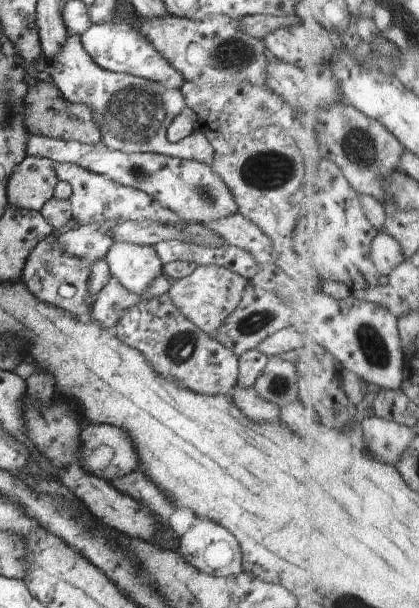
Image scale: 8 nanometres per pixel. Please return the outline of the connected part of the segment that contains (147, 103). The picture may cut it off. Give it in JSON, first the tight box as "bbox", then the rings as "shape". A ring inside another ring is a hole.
{"bbox":[47,35,214,165],"shape":[[[68,35],[62,48],[52,57],[47,59],[50,81],[60,90],[62,96],[73,103],[82,103],[92,108],[95,121],[102,131],[102,142],[110,147],[110,150],[125,151],[126,154],[151,152],[162,153],[179,159],[188,159],[211,165],[214,160],[214,151],[210,141],[201,131],[194,130],[192,134],[184,137],[178,142],[170,142],[167,139],[167,126],[171,120],[186,107],[185,98],[178,89],[169,89],[160,83],[147,81],[128,73],[115,73],[102,68],[87,53],[81,43],[81,35]]]}

